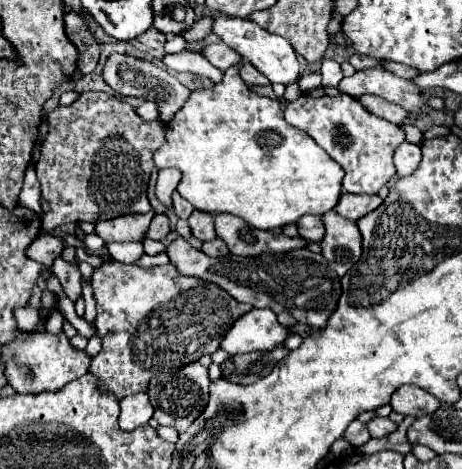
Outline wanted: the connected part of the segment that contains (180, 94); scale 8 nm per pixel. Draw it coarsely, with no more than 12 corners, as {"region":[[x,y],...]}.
{"region":[[111,54],[103,78],[121,96],[157,102],[163,122],[189,98],[151,62]]}

